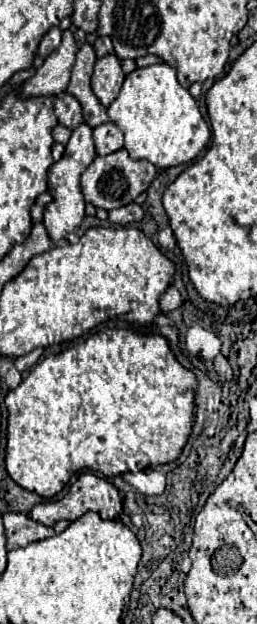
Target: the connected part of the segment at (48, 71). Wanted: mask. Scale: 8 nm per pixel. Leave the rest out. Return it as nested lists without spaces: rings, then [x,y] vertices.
[[[70,30],[63,31],[62,44],[44,60],[42,68],[38,68],[36,74],[24,82],[22,96],[56,96],[60,92],[66,92],[76,52],[78,46],[74,42],[73,33]]]

